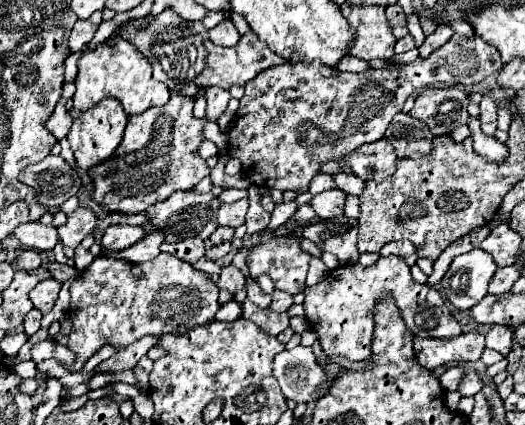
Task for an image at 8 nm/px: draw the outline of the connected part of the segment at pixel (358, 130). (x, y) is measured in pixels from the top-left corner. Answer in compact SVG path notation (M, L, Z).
M454 34L446 46L438 48L430 58L404 64L400 70L368 70L362 74L326 70L326 66L272 66L262 70L254 80L246 84L246 94L240 100L236 112L234 128L230 130L228 152L242 162L242 174L250 178L256 186L278 188L278 190L298 190L306 192L310 180L320 172L320 166L330 160L342 160L352 154L358 146L366 142L380 140L390 124L390 120L402 112L406 98L424 86L434 84L478 84L486 76L496 74L502 68L500 54L494 46L478 36Z

